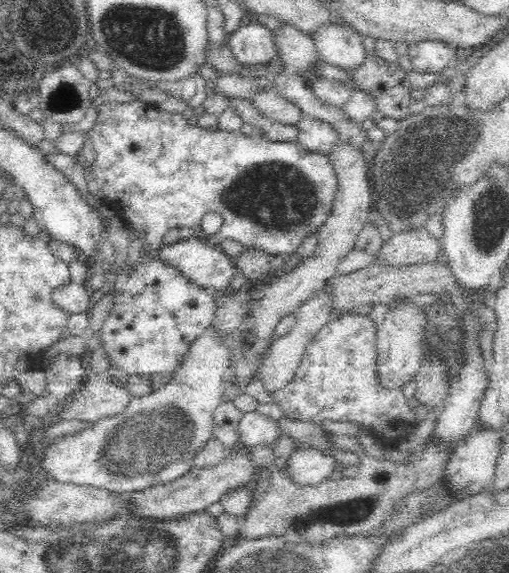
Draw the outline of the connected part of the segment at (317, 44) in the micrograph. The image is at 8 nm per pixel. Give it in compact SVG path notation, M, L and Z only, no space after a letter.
M330 18L325 23L319 23L308 35L321 61L342 70L355 69L363 63L366 51L363 37L342 20Z

